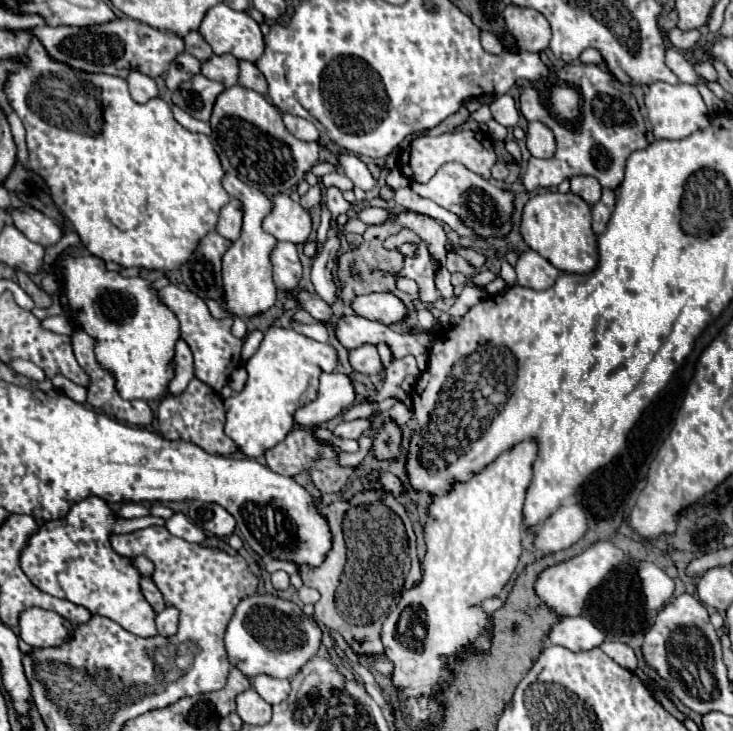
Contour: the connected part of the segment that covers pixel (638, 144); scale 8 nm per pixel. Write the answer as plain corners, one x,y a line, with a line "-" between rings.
566,64
558,72
558,80
578,86
582,94
582,118
580,124
570,128
556,120
544,100
538,96
536,88
526,88
520,96
520,112
528,122
546,124
556,138
556,154
552,160
536,160
528,162
528,170
524,174
526,190
534,188
554,188
562,180
570,180
572,176
594,176
602,188
618,192
618,186
624,178
624,166
628,156
634,150
646,148
646,128
636,98
630,94
630,86
614,80
606,70
596,64

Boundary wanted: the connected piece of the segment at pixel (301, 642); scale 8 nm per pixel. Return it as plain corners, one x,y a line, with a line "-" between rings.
254,594
244,598
238,604
226,630
228,660
248,678
254,678
258,674
268,674
274,678
290,680
318,652
320,642
322,642
322,630
318,628
312,616
306,618
302,608
298,608
294,602
270,594

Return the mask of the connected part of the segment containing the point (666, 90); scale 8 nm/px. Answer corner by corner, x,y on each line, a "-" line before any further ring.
654,82
646,94
646,110
648,110
648,118
654,126
656,138
680,140
710,124
708,110
706,110
706,104
704,104
700,92
694,86
682,84
682,82
674,84
674,86
666,84
666,82

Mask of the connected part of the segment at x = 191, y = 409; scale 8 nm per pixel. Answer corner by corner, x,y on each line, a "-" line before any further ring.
192,378
188,388
180,394
166,394
160,400
158,408
158,424
160,424
160,434
166,440
184,440
200,446
208,454
222,454
230,456
238,452
238,444
224,434
224,424
226,424
226,410
220,394
200,382
198,378

